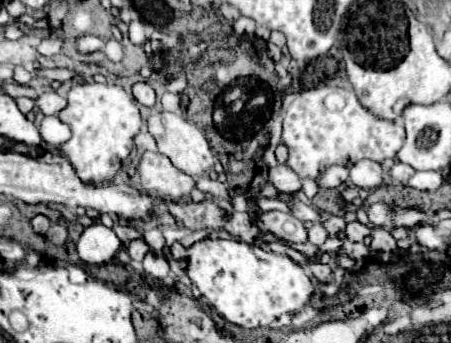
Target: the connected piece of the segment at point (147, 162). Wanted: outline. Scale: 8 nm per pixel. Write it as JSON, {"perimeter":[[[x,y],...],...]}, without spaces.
{"perimeter":[[[145,153],[139,163],[139,175],[145,191],[165,199],[181,199],[195,189],[195,179],[179,171],[161,153]]]}

